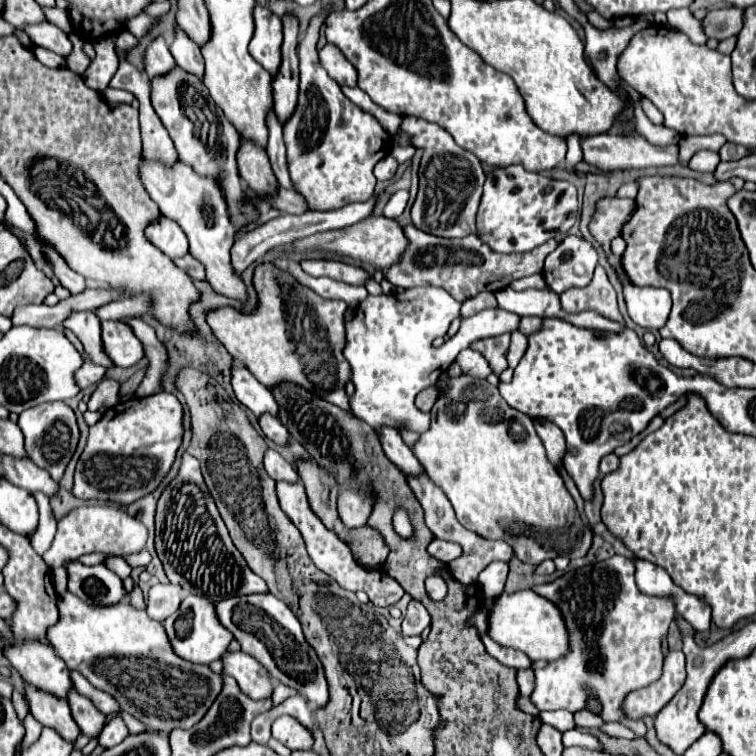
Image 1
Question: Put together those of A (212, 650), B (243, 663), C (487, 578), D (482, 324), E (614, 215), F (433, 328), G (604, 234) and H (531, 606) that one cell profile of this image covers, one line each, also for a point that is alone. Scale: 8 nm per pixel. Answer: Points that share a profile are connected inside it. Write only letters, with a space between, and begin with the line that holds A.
A
B
C
D F
E G
H

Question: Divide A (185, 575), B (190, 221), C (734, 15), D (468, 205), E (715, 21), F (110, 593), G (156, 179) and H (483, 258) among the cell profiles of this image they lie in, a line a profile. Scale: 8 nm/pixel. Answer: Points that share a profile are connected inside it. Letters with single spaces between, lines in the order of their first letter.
A
B G
C E
D
F
H

